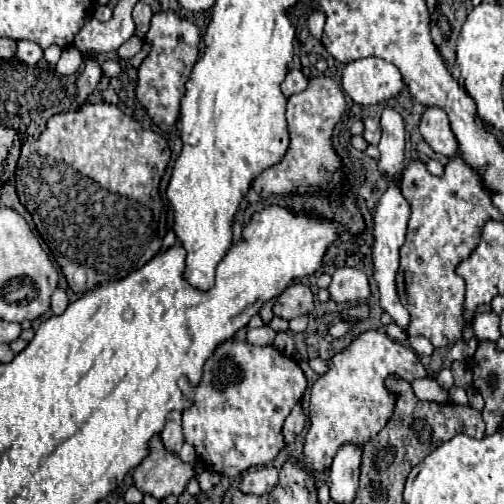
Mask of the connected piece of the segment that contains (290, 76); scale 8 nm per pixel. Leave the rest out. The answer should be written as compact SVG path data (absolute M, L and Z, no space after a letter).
M293 68L293 70L287 72L287 78L283 80L281 90L283 90L283 94L289 98L291 94L303 92L303 90L307 88L307 82L309 82L309 80L305 78L305 74L303 74L299 68Z

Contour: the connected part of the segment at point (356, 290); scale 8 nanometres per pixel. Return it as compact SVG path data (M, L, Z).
M339 268L329 284L329 296L335 302L355 302L369 298L369 282L365 272L357 268Z

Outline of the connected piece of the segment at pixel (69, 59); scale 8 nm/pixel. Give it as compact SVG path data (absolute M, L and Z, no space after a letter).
M69 46L69 48L63 50L63 54L61 54L59 62L57 62L57 72L63 74L63 76L71 76L71 74L75 74L79 70L81 62L83 62L81 52L77 48Z

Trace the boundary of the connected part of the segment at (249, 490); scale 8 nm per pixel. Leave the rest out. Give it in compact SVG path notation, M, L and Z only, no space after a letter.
M259 466L253 470L247 470L237 488L245 494L255 494L255 496L263 496L269 494L276 487L279 478L279 470L273 466Z

